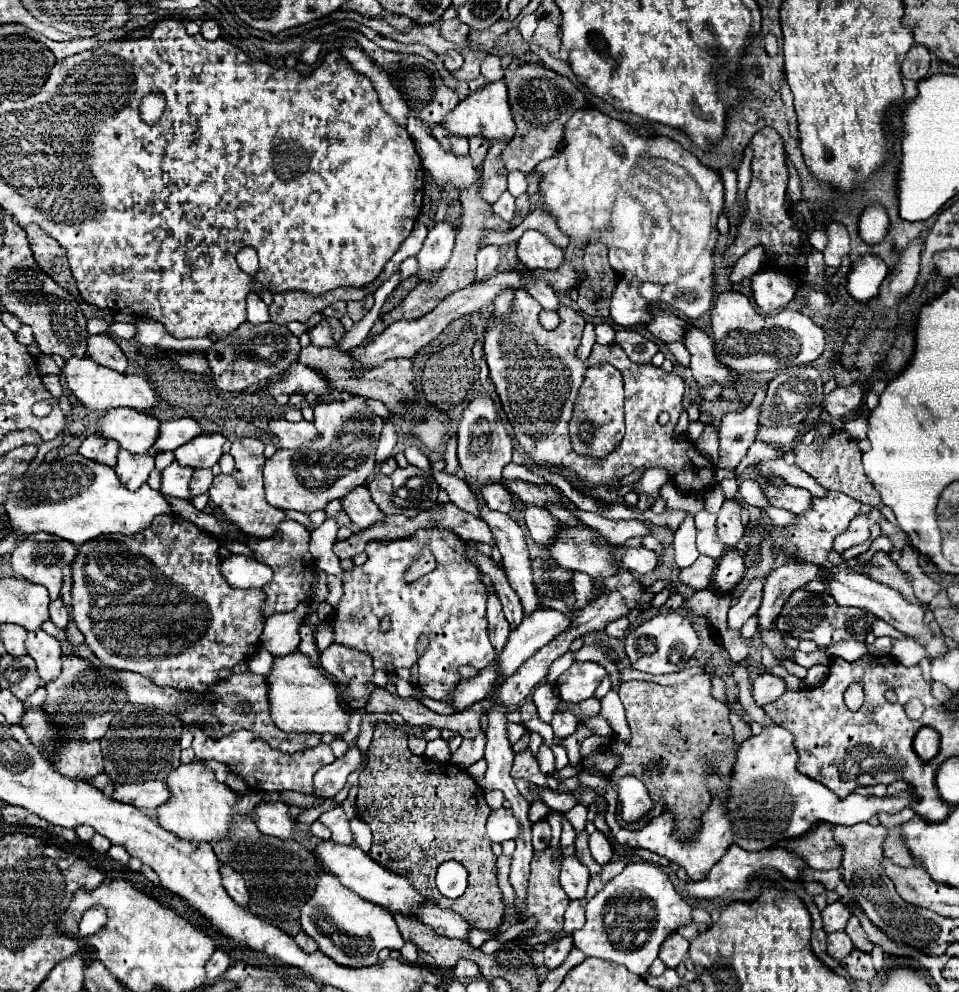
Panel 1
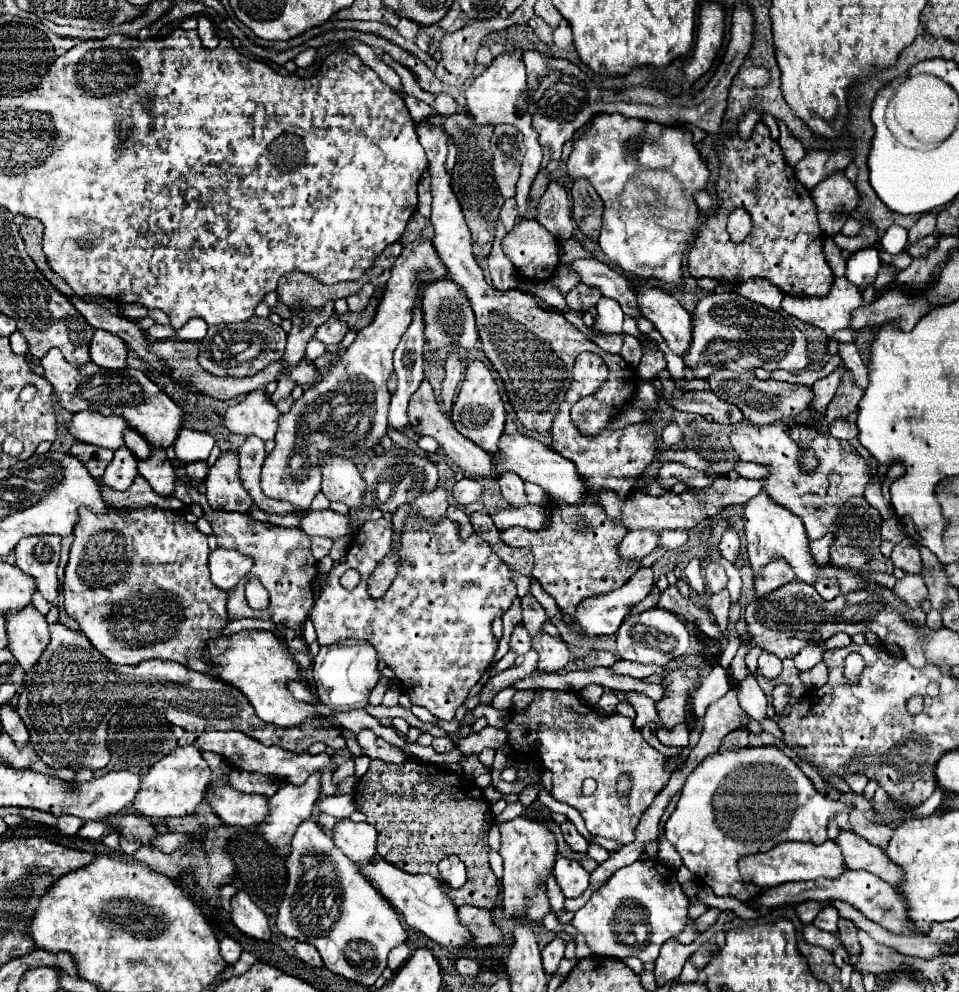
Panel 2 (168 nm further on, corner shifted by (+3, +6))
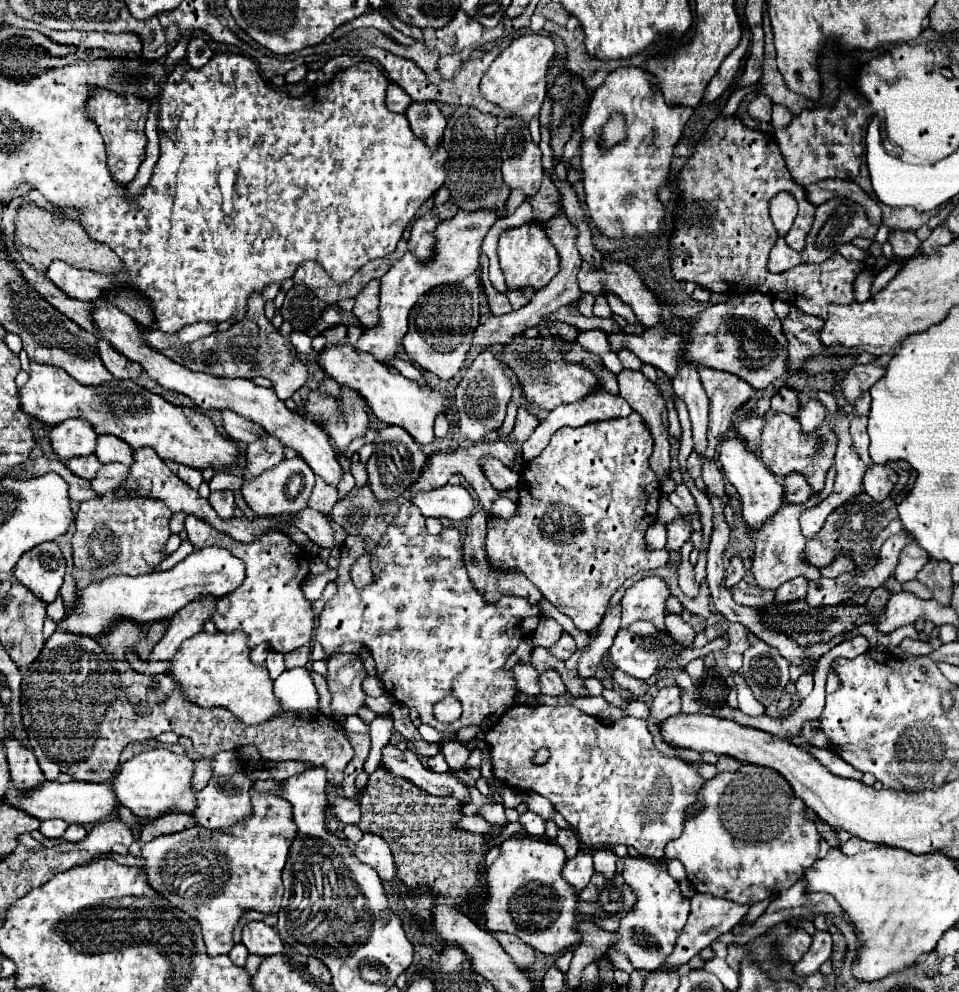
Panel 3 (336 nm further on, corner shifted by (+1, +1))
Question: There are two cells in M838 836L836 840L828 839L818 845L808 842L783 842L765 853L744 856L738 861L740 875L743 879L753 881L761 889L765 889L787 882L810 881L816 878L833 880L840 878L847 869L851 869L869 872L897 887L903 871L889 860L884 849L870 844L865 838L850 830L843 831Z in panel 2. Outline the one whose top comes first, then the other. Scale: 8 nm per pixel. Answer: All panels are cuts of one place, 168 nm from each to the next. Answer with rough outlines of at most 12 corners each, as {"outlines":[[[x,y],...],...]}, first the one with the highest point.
{"outlines":[[[850,830],[834,842],[846,868],[897,887],[903,871],[884,849]],[[834,840],[783,842],[742,857],[743,879],[761,889],[848,868]]]}

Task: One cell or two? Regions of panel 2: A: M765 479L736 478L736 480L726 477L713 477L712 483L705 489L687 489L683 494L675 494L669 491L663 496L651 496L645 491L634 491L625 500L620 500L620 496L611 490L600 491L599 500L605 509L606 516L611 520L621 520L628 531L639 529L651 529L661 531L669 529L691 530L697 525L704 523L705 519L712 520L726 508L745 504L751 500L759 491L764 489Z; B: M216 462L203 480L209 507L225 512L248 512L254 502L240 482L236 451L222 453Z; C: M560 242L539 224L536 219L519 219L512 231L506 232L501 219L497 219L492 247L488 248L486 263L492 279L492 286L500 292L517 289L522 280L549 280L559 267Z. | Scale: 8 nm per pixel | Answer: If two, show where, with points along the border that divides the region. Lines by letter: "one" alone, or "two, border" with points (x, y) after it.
A: one
B: one
C: two, border (508, 233), (501, 240), (501, 249), (512, 263), (521, 280)

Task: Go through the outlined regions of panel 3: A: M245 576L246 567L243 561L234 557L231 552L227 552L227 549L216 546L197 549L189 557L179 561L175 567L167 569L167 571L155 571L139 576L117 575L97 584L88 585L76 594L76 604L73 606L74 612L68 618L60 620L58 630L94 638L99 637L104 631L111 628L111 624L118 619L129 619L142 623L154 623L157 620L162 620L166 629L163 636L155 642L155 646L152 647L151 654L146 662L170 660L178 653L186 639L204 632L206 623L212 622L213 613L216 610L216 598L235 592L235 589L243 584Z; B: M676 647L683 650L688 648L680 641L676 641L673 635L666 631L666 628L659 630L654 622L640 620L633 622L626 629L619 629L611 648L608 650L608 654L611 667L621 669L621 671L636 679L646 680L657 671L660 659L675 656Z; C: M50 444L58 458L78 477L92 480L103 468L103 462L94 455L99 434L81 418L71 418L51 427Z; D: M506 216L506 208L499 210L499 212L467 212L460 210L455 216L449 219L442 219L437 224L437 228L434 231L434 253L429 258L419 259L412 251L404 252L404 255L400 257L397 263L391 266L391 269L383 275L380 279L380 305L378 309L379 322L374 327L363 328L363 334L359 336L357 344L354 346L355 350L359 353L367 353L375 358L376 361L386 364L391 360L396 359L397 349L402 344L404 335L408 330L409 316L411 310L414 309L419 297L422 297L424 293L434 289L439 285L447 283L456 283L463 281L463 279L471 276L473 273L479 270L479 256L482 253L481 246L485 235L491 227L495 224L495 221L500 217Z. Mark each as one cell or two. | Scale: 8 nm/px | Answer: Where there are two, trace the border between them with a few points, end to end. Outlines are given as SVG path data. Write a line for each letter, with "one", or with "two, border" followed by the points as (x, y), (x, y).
A: two, border (216, 597), (210, 594), (201, 594), (162, 620)
B: one
C: two, border (93, 454), (73, 456), (65, 461)
D: one

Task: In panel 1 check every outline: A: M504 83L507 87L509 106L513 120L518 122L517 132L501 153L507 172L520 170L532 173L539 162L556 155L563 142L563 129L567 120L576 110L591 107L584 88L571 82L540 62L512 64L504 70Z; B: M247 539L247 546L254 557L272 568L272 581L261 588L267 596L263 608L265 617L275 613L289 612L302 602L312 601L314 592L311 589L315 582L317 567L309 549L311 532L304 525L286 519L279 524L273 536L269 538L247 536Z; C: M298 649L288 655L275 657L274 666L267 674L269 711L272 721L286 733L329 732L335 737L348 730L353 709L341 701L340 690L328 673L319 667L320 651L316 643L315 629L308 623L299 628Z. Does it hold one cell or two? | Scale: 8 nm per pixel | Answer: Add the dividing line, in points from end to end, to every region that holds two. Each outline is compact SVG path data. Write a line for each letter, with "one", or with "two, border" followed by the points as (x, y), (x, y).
A: one
B: one
C: two, border (296, 649), (304, 653), (313, 665), (318, 666)

